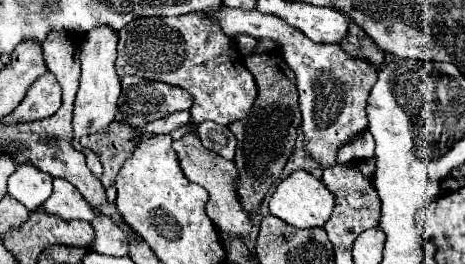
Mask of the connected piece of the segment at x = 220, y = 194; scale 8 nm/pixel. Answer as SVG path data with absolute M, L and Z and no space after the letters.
M184 134L180 140L174 140L174 150L178 154L180 166L186 174L186 178L202 188L208 190L210 194L210 202L206 206L208 216L212 218L212 222L226 234L230 236L246 236L252 230L252 220L246 214L246 210L242 208L240 200L238 200L238 192L236 192L236 182L238 182L238 168L234 166L232 160L226 160L222 156L216 156L214 152L206 150L200 142L200 138L194 134Z

